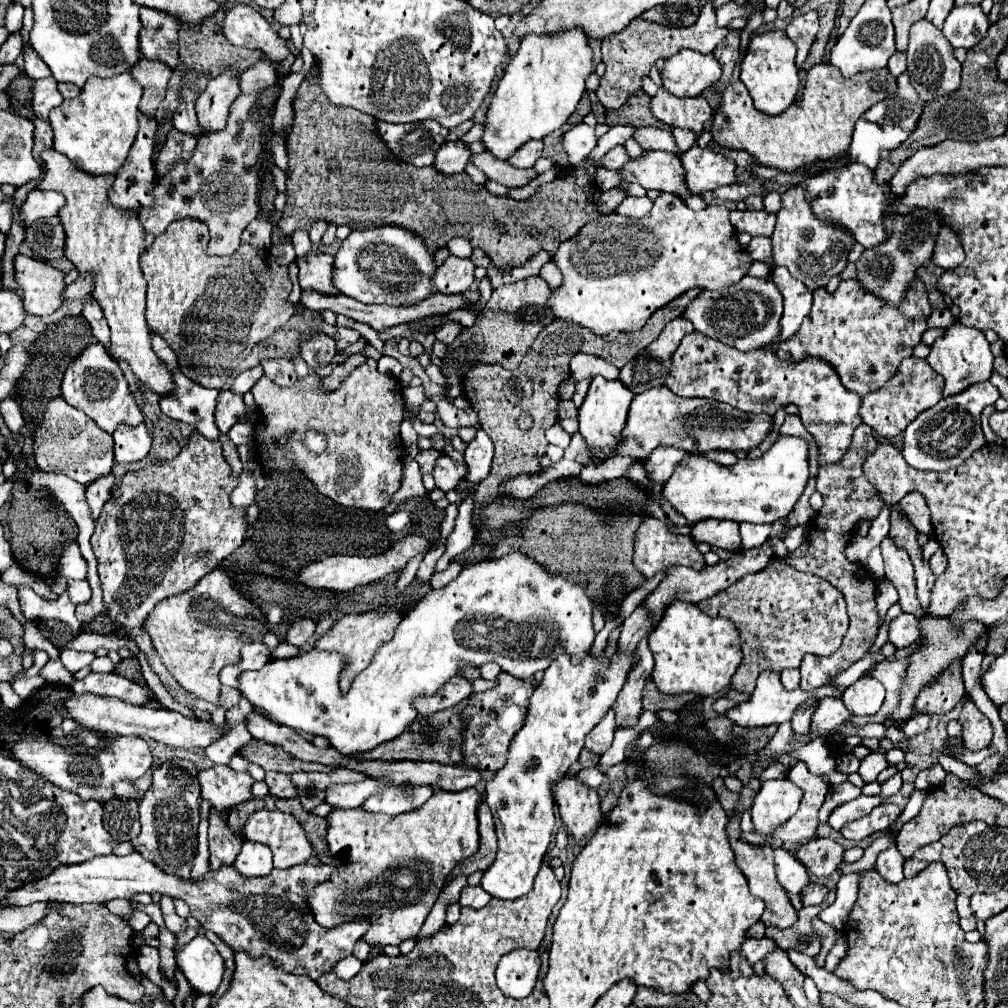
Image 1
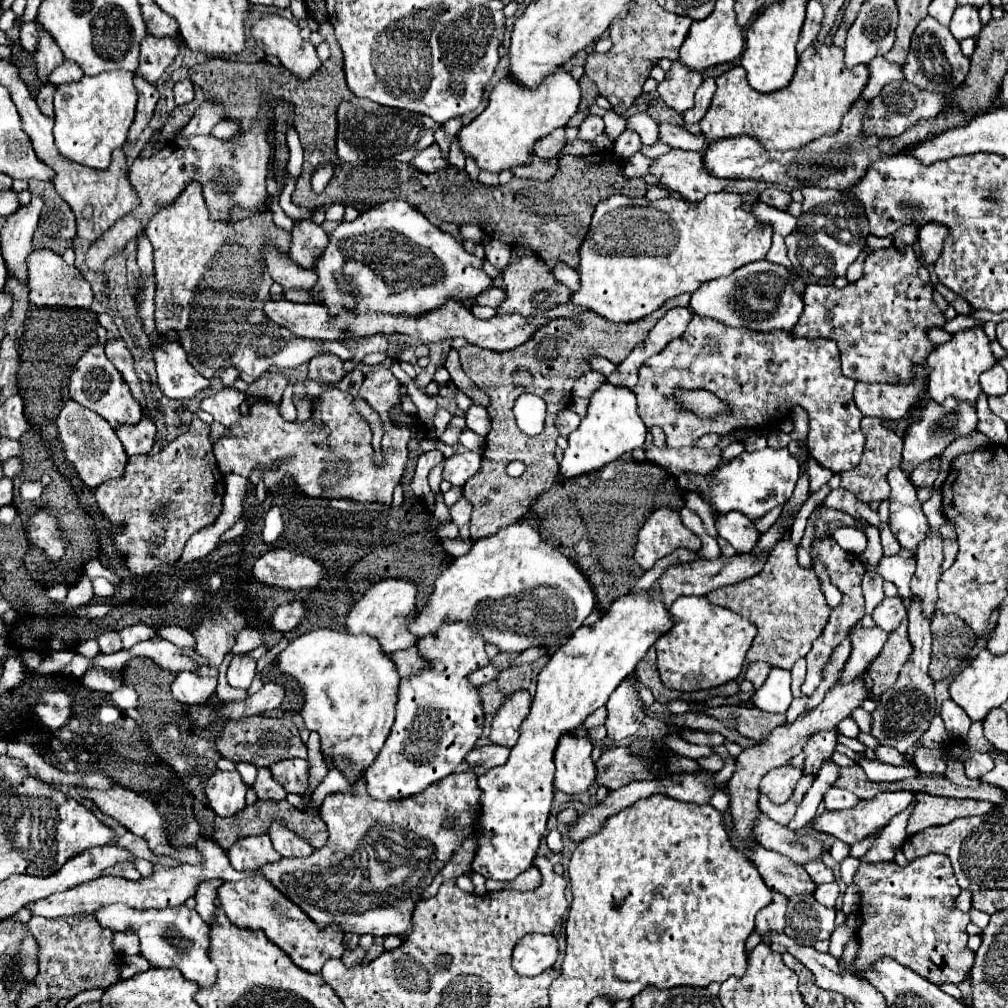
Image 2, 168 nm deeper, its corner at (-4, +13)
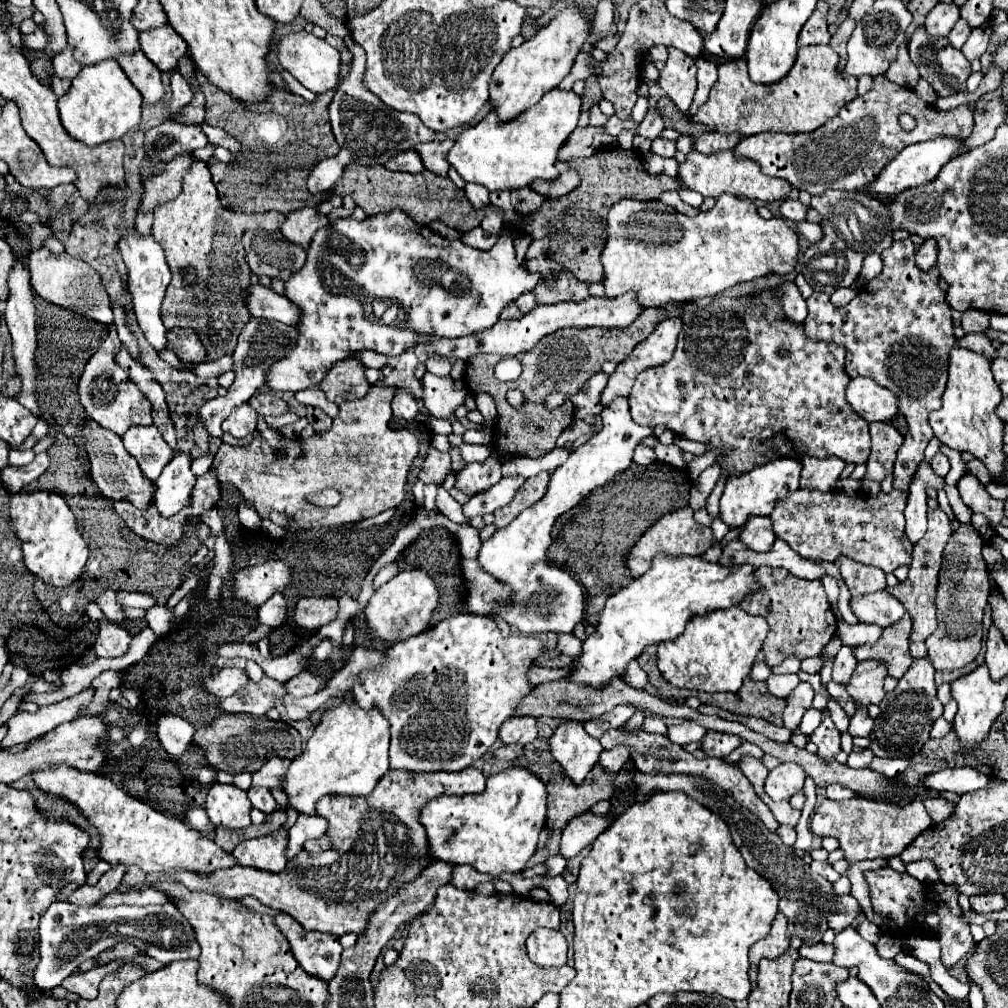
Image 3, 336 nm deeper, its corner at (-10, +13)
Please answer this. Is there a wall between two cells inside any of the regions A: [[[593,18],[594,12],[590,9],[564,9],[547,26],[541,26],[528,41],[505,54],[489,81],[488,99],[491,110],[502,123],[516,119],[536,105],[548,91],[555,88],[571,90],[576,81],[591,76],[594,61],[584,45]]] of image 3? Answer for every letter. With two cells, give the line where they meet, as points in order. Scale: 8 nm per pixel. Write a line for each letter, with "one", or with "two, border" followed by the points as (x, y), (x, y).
A: two, border (584, 50), (582, 49), (576, 55), (570, 71), (556, 87)

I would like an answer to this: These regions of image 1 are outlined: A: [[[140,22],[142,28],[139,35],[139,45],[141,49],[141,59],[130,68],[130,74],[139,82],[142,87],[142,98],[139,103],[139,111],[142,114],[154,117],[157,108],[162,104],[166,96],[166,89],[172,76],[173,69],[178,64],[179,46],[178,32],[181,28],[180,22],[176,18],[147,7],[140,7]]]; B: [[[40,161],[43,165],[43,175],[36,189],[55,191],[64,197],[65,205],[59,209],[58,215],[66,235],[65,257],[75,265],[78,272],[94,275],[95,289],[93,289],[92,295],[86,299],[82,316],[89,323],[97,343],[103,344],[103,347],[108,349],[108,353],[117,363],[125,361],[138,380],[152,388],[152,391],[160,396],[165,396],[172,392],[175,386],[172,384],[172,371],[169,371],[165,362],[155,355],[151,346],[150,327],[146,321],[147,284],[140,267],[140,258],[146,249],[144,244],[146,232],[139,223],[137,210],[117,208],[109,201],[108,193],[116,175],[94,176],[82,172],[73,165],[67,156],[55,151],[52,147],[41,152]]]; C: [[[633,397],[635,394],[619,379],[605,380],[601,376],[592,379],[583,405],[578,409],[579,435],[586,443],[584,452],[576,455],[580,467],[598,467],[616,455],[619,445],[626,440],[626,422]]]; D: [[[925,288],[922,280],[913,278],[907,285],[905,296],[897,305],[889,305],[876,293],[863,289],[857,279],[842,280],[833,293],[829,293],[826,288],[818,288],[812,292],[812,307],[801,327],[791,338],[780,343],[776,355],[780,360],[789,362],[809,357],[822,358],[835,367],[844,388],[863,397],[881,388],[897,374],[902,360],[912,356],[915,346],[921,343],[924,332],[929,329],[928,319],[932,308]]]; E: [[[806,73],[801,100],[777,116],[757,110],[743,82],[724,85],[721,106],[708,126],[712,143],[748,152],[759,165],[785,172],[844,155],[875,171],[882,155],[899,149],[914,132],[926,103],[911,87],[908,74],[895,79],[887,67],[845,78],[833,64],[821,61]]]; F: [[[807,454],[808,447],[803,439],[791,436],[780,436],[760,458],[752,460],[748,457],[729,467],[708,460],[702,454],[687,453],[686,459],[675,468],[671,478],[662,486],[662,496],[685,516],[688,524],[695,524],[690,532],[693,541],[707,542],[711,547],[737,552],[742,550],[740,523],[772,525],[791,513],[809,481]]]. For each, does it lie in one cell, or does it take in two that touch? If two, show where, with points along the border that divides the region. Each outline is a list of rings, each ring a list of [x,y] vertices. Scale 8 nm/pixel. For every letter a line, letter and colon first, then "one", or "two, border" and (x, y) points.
A: two, border (142, 57), (158, 59), (172, 69)
B: two, border (92, 295), (107, 322), (109, 329), (108, 349)
C: one
D: one
E: two, border (896, 79), (894, 91), (871, 105), (855, 122), (847, 146), (847, 155)
F: two, border (739, 523), (730, 519), (708, 518), (701, 519), (695, 524)

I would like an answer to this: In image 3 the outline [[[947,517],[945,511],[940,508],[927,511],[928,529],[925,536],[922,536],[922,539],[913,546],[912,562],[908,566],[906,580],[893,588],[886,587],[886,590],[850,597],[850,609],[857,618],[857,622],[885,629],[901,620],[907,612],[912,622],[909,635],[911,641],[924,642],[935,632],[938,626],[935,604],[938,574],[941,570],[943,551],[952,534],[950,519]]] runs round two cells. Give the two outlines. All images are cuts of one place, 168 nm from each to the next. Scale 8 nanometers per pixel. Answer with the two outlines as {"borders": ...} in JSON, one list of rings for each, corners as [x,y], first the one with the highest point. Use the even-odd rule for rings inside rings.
{"borders":[[[[940,508],[927,511],[928,529],[925,536],[913,546],[912,562],[908,566],[906,580],[893,588],[886,587],[886,590],[900,601],[907,614],[911,616],[912,627],[909,637],[913,642],[924,642],[938,626],[935,604],[938,574],[941,570],[943,551],[952,534],[950,519],[947,517],[945,511]]],[[[887,590],[850,597],[850,609],[857,622],[889,627],[906,613],[903,605]]]]}

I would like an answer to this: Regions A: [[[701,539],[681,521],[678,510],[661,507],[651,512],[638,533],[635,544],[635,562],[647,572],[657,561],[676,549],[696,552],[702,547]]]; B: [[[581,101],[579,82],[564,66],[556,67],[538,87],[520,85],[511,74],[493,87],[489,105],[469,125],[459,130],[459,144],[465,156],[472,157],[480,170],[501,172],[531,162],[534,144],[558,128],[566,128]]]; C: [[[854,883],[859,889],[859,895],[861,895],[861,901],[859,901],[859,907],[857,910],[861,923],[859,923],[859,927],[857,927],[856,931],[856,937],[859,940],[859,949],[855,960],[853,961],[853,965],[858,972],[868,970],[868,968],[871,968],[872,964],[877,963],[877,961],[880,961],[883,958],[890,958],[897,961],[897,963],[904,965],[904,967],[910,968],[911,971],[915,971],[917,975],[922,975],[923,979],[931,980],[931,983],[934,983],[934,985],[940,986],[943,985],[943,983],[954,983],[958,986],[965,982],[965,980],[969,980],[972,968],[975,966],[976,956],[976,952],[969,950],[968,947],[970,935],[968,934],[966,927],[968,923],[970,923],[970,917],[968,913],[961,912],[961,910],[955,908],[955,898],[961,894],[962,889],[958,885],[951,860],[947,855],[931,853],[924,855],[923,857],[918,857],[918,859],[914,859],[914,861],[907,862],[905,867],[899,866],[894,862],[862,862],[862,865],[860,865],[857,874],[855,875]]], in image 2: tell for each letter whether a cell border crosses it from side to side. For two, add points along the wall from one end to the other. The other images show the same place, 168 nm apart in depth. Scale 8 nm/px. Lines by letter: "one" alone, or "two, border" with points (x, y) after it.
A: one
B: one
C: one

